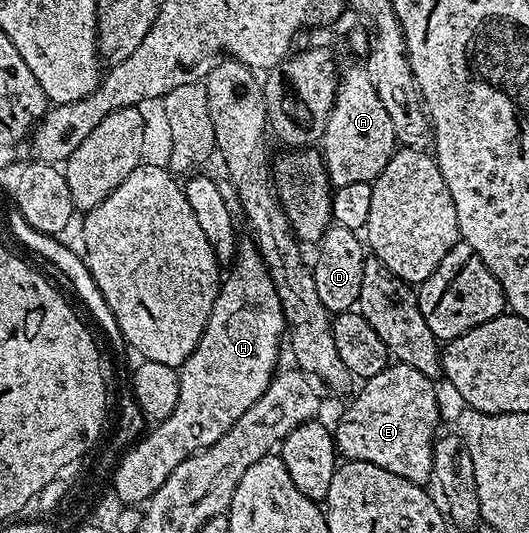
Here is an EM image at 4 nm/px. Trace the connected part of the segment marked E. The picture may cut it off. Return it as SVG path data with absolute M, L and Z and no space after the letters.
M392 363L378 375L367 378L363 385L364 390L349 403L340 422L334 425L337 454L350 461L374 463L386 471L394 471L394 475L402 475L402 479L413 481L415 485L424 485L432 476L433 442L438 437L436 424L440 421L440 405L436 402L433 378L422 375L422 371L409 365Z

